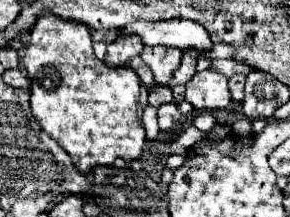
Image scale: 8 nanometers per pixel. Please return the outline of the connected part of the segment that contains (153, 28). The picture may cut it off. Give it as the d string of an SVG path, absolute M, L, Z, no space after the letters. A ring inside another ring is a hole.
M169 19L169 21L135 21L119 29L119 37L139 35L145 45L165 45L177 47L181 51L195 49L199 53L197 71L211 67L211 59L205 57L205 51L211 49L211 37L203 25L189 19Z

